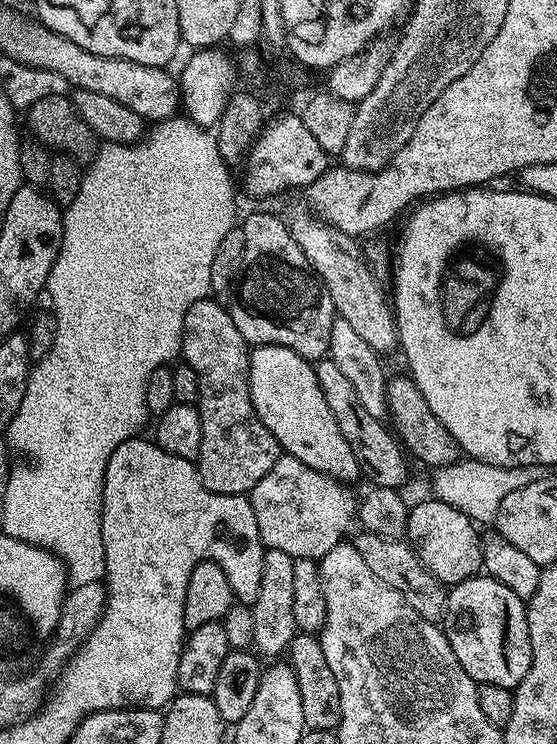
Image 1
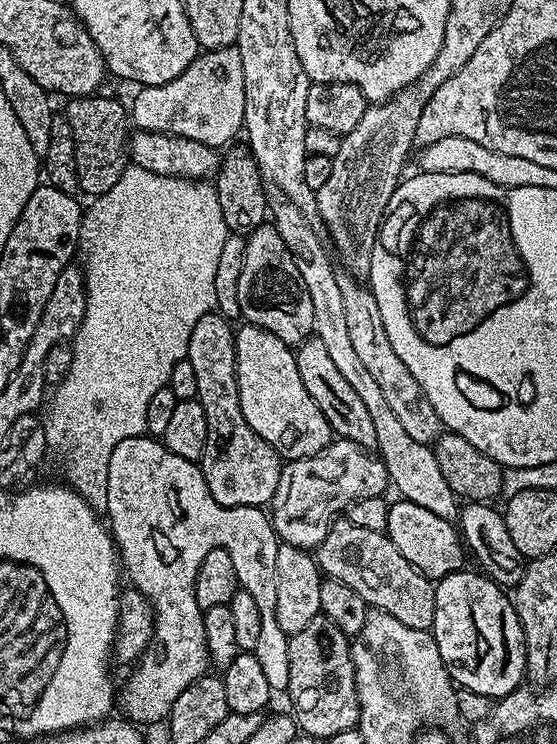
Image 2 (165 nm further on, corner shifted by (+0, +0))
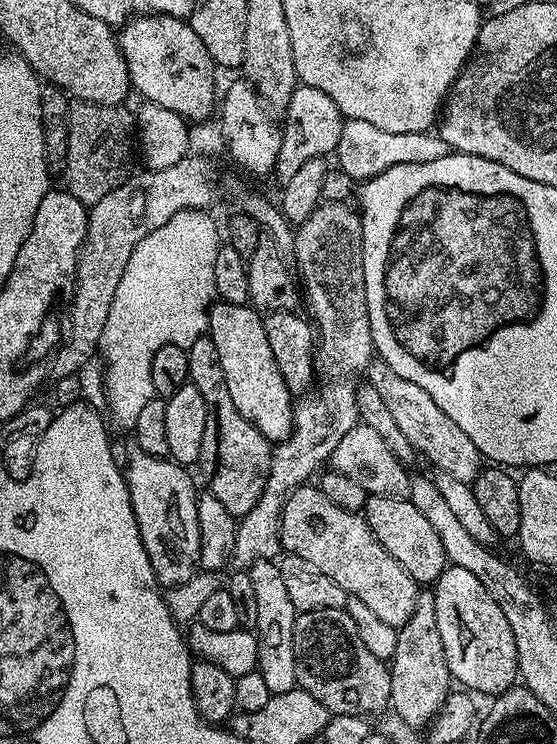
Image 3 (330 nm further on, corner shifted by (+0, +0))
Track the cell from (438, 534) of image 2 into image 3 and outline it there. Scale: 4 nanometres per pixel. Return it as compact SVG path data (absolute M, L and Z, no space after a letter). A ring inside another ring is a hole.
M369 496L362 513L365 522L372 528L374 538L386 546L386 554L391 554L398 561L398 566L410 574L417 584L421 586L435 585L439 576L449 567L446 550L442 550L442 542L434 526L430 526L426 514L414 506L411 499L399 500L398 498L382 498Z

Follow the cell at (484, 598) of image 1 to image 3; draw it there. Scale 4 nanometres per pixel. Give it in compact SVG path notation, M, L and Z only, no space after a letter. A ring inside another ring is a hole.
M447 567L434 585L438 631L442 633L442 650L446 650L446 662L453 681L473 693L508 691L517 683L514 634L510 634L510 622L502 614L502 606L490 598L486 586L478 582L470 570Z

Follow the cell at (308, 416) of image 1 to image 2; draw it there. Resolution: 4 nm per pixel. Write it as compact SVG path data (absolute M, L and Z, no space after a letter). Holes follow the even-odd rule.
M244 322L236 333L236 377L242 415L250 422L250 430L266 441L285 461L310 458L327 448L334 439L326 414L318 410L318 402L310 398L298 375L296 353L282 338L274 338L266 330Z

